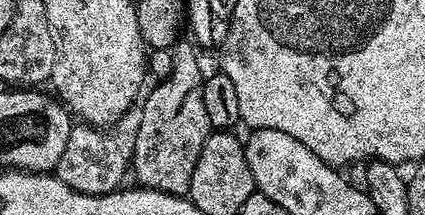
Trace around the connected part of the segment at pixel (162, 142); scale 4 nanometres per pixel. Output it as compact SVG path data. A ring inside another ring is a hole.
M182 38L172 49L172 72L167 80L159 80L152 94L141 101L142 117L138 120L138 133L134 136L132 176L143 188L151 188L164 194L185 197L190 190L192 170L196 170L196 158L212 131L208 113L204 111L202 81L204 71L198 65L195 45Z

